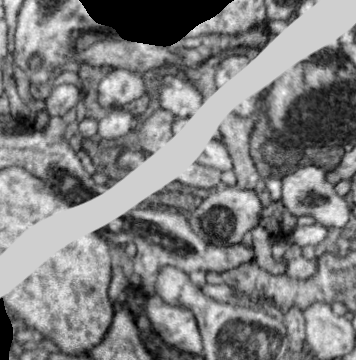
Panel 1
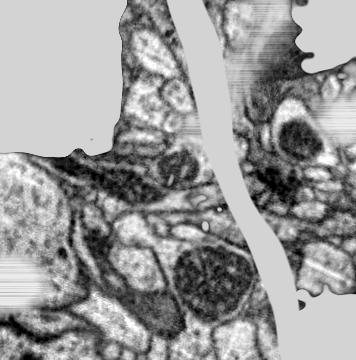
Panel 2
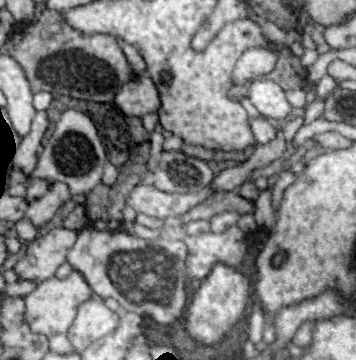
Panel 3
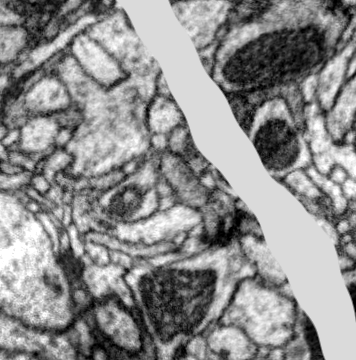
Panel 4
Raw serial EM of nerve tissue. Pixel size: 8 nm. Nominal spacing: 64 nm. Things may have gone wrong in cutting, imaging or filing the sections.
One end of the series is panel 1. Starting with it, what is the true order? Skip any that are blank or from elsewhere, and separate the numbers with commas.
1, 2, 4, 3

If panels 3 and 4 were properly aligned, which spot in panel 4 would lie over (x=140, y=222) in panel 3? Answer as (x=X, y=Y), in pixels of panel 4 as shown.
(x=177, y=246)

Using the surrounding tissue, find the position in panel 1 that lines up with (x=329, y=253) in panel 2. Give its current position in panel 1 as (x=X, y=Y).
(x=330, y=321)

